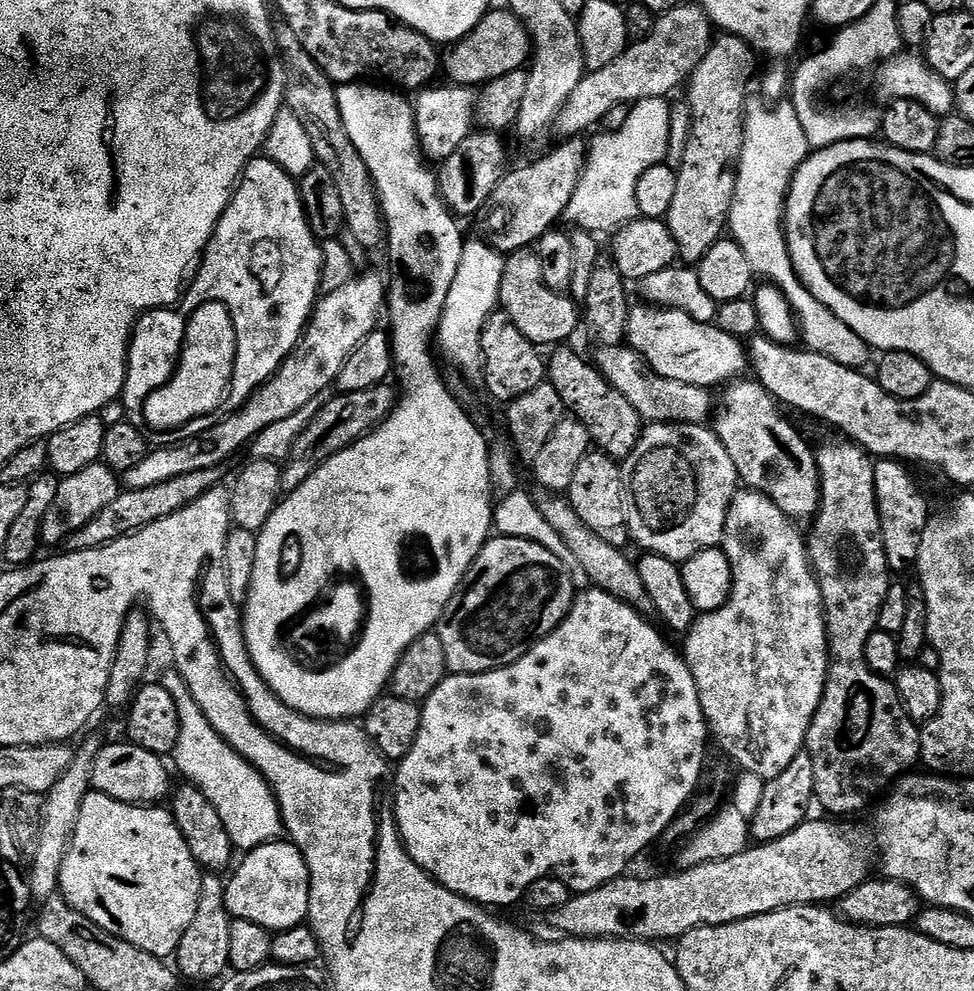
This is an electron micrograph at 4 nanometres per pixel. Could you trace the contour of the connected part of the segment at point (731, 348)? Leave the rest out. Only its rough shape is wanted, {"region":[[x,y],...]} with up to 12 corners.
{"region":[[673,308],[629,311],[626,340],[662,378],[712,390],[745,345]]}

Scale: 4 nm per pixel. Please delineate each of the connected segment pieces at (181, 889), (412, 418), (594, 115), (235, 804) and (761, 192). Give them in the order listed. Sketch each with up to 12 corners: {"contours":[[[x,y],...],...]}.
{"contours":[[[89,790],[59,891],[161,958],[203,881],[167,807]],[[336,89],[402,395],[269,514],[242,631],[363,717],[493,531],[432,357],[466,236],[407,95]],[[696,2],[659,13],[585,71],[554,125],[576,138],[611,108],[671,97],[712,45]],[[179,672],[180,715],[183,779],[218,810],[233,849],[279,841],[264,775],[210,726]],[[749,99],[727,231],[792,307],[803,347],[863,369],[868,343],[810,294],[784,210],[810,154],[790,102]]]}

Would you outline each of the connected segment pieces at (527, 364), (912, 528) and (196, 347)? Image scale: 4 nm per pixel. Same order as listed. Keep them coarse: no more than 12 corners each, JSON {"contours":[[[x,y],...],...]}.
{"contours":[[[503,310],[482,326],[482,385],[506,406],[546,360]],[[899,460],[874,463],[882,546],[912,572],[930,509]],[[228,300],[187,315],[171,379],[144,404],[153,431],[223,407],[237,354]]]}

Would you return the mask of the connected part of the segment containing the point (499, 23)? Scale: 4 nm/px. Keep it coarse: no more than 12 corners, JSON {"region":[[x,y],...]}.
{"region":[[489,10],[455,41],[442,72],[485,86],[530,56],[524,23]]}

